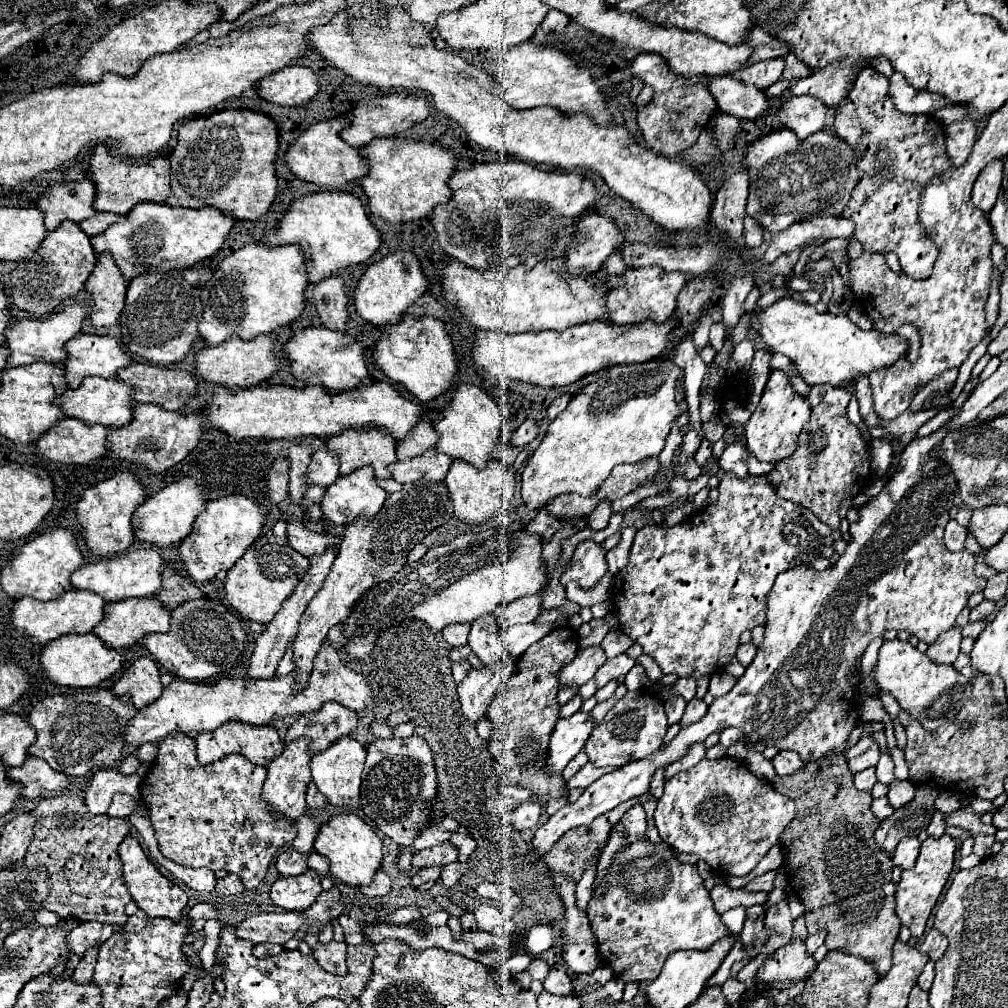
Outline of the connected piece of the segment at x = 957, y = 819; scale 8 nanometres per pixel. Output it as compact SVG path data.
M958 809L958 811L950 811L944 813L944 823L946 825L954 825L954 827L962 827L966 831L970 831L970 835L994 835L996 827L994 825L984 825L980 821L980 817L970 811L970 809Z

